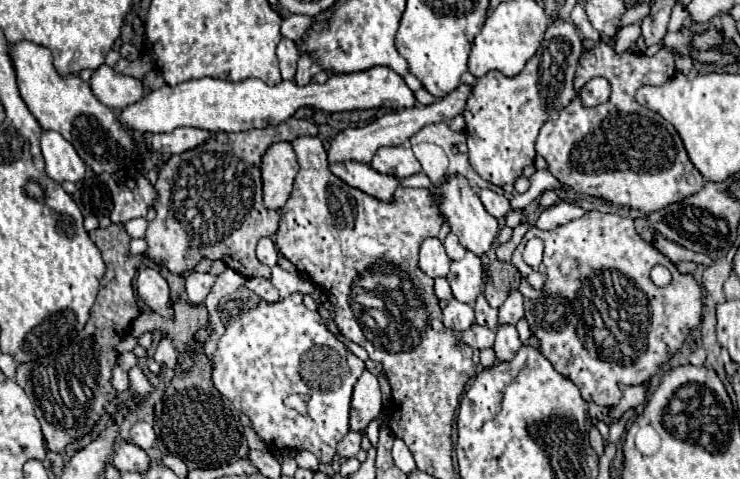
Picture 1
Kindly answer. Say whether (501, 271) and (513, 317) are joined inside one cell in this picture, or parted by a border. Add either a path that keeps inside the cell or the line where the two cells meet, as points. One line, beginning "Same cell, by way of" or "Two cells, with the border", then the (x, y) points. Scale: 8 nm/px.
Two cells, with the border (499, 309), (510, 295), (510, 292), (518, 289)

